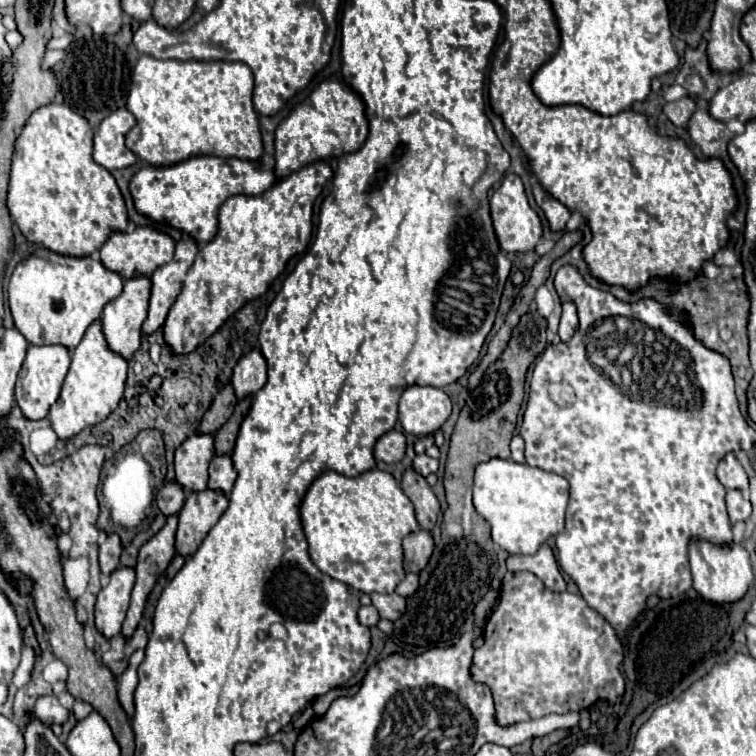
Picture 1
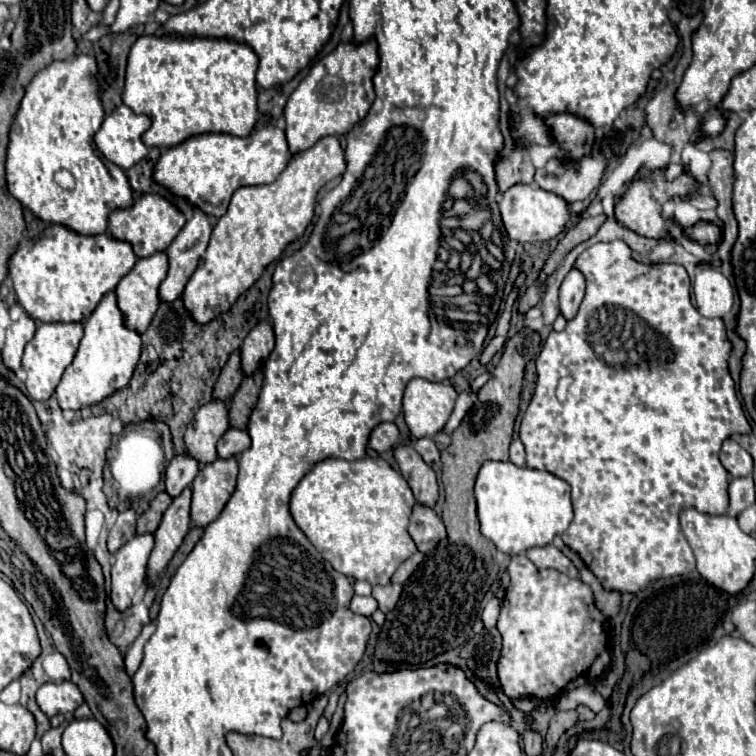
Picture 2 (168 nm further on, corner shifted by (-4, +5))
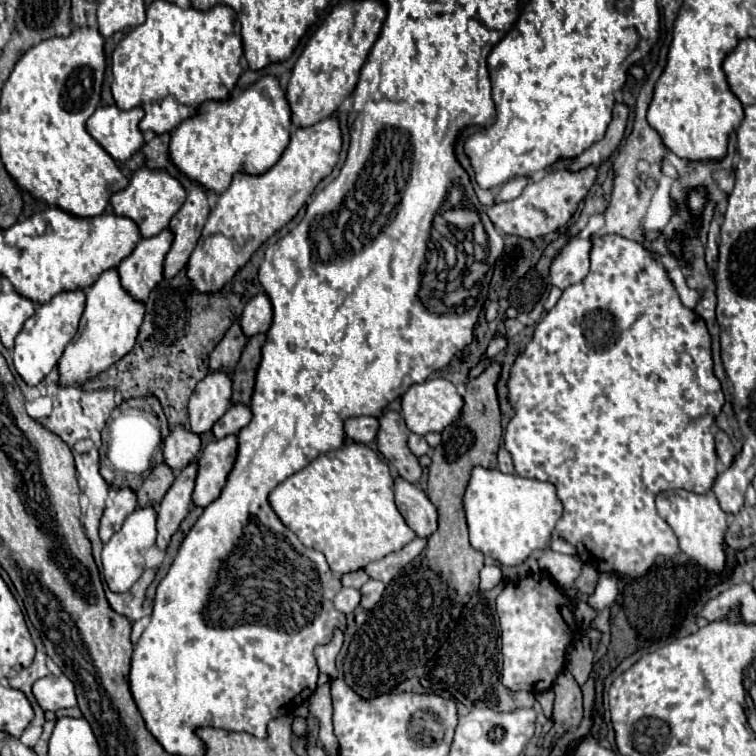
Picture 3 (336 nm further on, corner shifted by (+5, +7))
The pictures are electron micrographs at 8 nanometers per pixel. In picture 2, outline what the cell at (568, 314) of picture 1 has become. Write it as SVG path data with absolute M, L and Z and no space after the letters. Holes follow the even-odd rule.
M572 269L560 287L560 311L564 315L564 319L574 319L582 299L584 299L584 277L578 269Z

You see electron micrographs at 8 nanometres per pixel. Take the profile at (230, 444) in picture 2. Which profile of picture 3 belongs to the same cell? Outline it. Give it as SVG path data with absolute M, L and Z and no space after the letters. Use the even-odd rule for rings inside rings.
M235 403L229 407L229 411L213 425L213 433L217 439L223 439L227 435L239 433L247 423L251 421L251 407L243 403Z

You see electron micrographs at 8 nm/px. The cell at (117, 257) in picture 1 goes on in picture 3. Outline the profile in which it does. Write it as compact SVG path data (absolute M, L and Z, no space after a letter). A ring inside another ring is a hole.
M145 165L131 175L131 181L125 189L117 191L111 197L113 211L117 215L133 219L139 225L143 237L153 237L159 231L163 231L169 225L171 217L181 209L183 201L185 201L185 189L173 175L169 175L163 169L149 169Z

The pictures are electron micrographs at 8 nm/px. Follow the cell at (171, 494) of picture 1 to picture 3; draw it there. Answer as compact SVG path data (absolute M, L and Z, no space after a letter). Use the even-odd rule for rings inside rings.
M175 425L169 437L163 441L165 463L175 471L181 471L185 465L189 465L199 455L199 449L201 437L197 433L191 433L187 425Z

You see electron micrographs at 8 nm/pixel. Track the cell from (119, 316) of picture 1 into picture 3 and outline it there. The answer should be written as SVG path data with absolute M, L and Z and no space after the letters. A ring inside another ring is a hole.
M163 229L153 237L143 237L131 255L127 255L117 271L123 287L139 301L149 297L149 291L163 279L163 261L171 249L173 233Z

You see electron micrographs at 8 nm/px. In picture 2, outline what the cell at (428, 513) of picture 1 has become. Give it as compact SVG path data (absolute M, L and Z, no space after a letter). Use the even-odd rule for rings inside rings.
M402 443L394 449L396 463L400 467L402 477L408 481L418 503L426 507L434 507L438 501L438 481L436 473L424 463L424 459L412 449L410 443Z

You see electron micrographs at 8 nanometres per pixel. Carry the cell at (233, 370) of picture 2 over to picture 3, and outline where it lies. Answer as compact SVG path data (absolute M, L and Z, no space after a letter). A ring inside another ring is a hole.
M235 321L235 323L229 327L229 331L225 333L225 337L219 341L219 345L213 349L209 369L211 369L211 371L227 369L227 371L231 373L233 367L237 365L237 361L239 361L245 345L247 345L247 337L245 337L245 333L241 331L239 321Z

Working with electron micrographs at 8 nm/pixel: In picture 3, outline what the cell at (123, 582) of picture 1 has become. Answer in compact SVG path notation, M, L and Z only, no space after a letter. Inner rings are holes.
M149 503L147 507L137 507L125 519L123 527L109 539L109 543L103 545L103 551L101 551L103 577L105 577L111 591L123 593L123 591L131 589L131 585L141 577L141 573L143 573L143 569L141 569L141 565L143 565L141 549L149 549L149 547L155 545L155 537L157 537L155 521L157 521L157 507L153 503Z

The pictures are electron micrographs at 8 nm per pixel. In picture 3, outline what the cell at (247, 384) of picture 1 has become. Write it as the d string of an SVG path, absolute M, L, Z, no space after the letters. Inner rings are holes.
M261 291L245 305L243 315L241 315L241 329L247 337L251 337L255 333L265 333L271 327L271 319L273 319L271 301Z

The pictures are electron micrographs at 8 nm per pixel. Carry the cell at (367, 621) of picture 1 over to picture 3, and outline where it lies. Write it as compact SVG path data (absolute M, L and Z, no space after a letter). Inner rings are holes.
M343 587L343 589L335 595L333 605L335 605L337 611L349 615L349 613L353 613L353 611L359 607L359 601L361 601L361 595L359 595L357 589L347 589L347 587Z

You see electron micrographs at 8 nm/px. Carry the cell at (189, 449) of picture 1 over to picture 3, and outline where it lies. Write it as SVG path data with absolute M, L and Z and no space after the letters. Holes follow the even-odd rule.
M225 369L209 371L189 401L189 427L197 435L209 431L231 405L231 377Z

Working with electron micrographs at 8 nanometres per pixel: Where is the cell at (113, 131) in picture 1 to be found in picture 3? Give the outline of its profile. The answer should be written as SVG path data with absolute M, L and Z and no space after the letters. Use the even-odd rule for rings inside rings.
M117 105L97 107L87 121L87 131L117 163L123 163L143 145L143 133L139 129L141 119L141 107L131 111L123 111Z

